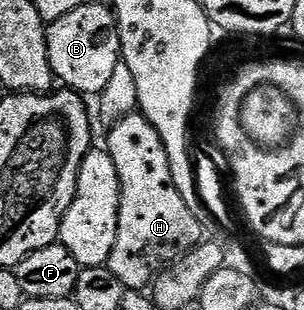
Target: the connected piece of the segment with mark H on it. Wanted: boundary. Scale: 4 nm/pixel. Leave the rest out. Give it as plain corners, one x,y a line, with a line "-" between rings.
133,112
121,118
107,131
106,149
114,160
114,168
118,168
120,181
120,215
118,216
118,236
114,240
114,248
107,260
107,268
122,280
125,291
144,292
156,281
156,275
167,270
173,262
177,262
185,254
189,254
202,241
202,227
186,208
186,200
178,192
174,184
174,176
170,172
170,160
166,156
166,148
162,144
162,136
146,120
144,115

